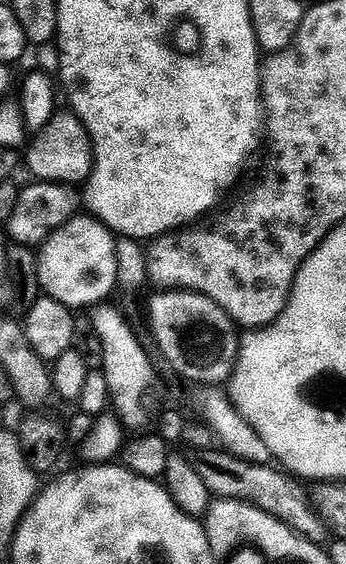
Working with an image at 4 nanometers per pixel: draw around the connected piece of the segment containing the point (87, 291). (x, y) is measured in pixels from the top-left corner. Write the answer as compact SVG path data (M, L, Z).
M77 216L63 224L58 230L51 232L50 237L41 244L38 256L38 284L41 293L48 298L54 298L60 304L77 308L87 306L93 308L105 303L106 298L118 286L116 262L116 235L109 230L101 220L93 216Z

